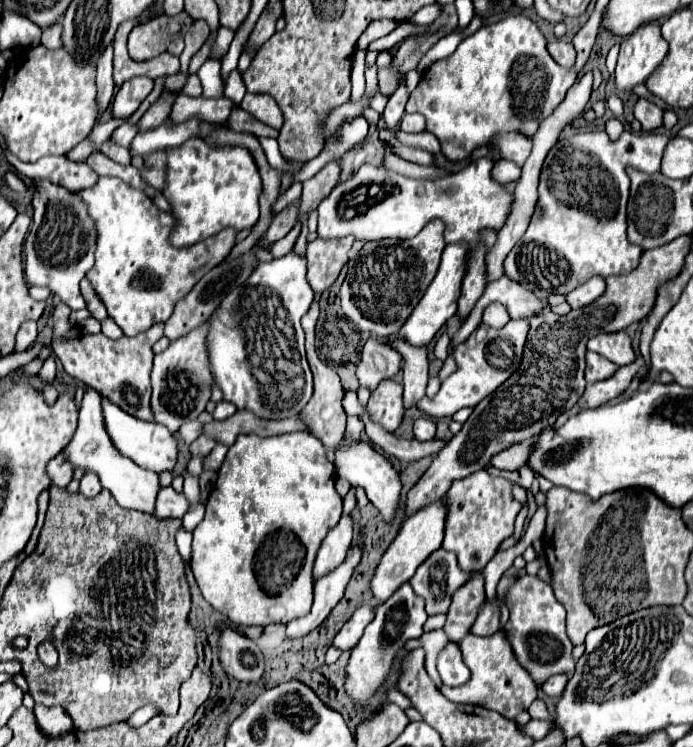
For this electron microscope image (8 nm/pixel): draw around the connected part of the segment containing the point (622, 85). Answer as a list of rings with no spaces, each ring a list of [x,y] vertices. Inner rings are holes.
[[[657,23],[639,25],[621,43],[619,61],[615,67],[615,85],[621,91],[631,91],[661,65],[667,55],[667,41],[661,37]]]

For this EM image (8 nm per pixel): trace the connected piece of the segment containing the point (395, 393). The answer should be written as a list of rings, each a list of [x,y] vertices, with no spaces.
[[[389,379],[381,381],[377,389],[371,393],[367,409],[375,423],[379,423],[385,431],[393,433],[401,425],[405,415],[403,385]]]

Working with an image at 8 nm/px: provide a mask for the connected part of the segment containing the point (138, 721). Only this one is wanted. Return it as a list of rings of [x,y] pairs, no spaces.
[[[145,705],[145,707],[141,707],[139,711],[135,711],[133,715],[131,715],[131,719],[129,719],[129,725],[133,725],[133,727],[139,727],[139,725],[143,725],[143,723],[147,723],[151,717],[155,717],[159,711],[157,711],[157,707],[153,707],[153,705]]]

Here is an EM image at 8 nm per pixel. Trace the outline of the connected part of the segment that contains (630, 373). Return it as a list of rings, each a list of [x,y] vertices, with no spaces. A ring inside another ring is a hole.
[[[637,357],[635,363],[631,363],[631,365],[627,365],[627,367],[619,367],[617,373],[615,373],[611,379],[599,381],[599,383],[595,383],[595,385],[587,385],[583,397],[575,403],[575,407],[571,407],[569,411],[565,411],[565,413],[555,421],[553,427],[555,427],[555,429],[561,427],[569,417],[577,415],[581,409],[595,409],[595,407],[601,407],[603,403],[613,401],[617,395],[621,395],[621,393],[629,387],[631,379],[633,379],[635,373],[643,367],[643,363],[645,363],[643,357]]]

